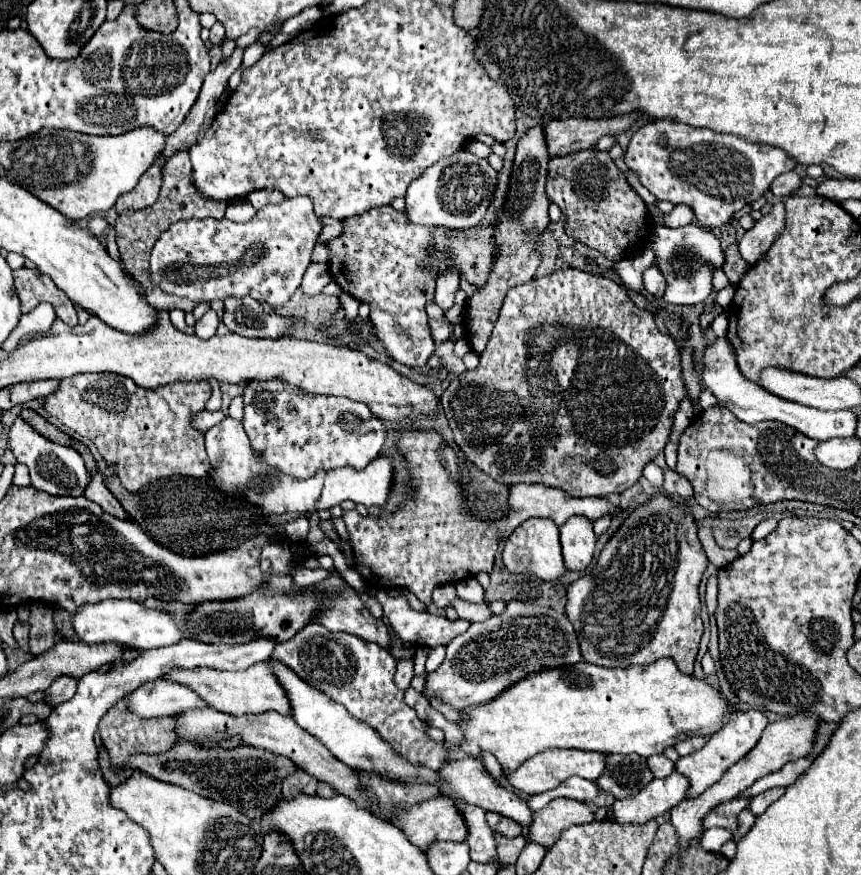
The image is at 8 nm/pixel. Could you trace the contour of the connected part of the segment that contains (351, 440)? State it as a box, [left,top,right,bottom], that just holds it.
[242,379,388,479]

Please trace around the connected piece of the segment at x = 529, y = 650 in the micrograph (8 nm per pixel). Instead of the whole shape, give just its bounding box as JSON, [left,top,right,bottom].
[426,599,582,709]

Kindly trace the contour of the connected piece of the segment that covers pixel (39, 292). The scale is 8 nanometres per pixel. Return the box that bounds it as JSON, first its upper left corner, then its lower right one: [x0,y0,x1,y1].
[14,267,78,325]

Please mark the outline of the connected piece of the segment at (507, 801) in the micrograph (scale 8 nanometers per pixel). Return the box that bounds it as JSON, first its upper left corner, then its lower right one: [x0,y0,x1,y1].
[440,757,532,827]

